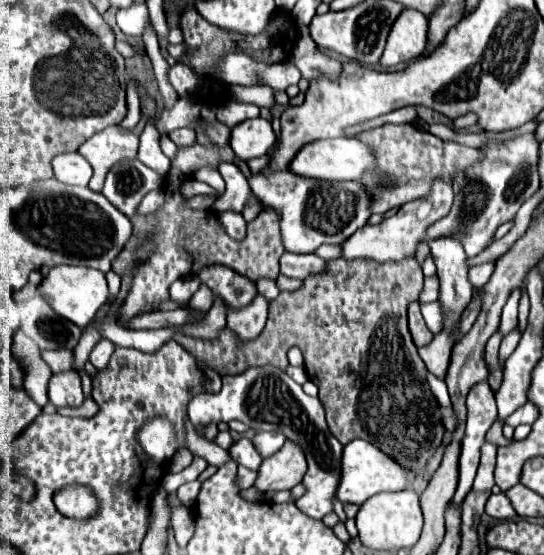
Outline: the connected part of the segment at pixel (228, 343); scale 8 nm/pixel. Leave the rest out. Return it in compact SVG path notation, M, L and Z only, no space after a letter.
M415 258L401 262L377 264L373 260L327 260L325 270L309 276L303 286L295 292L281 292L269 306L269 318L263 332L243 342L229 328L223 328L215 340L193 338L185 334L173 334L173 340L179 342L187 352L197 360L203 360L217 372L239 374L249 366L277 366L283 368L283 350L299 346L305 356L305 370L309 380L319 388L319 400L327 412L327 424L331 434L347 444L355 438L363 438L371 444L377 444L383 452L397 458L411 472L419 472L437 446L443 442L443 424L439 404L433 398L429 384L425 380L427 368L417 354L417 346L411 340L407 328L407 306L419 298L423 288L421 266Z

